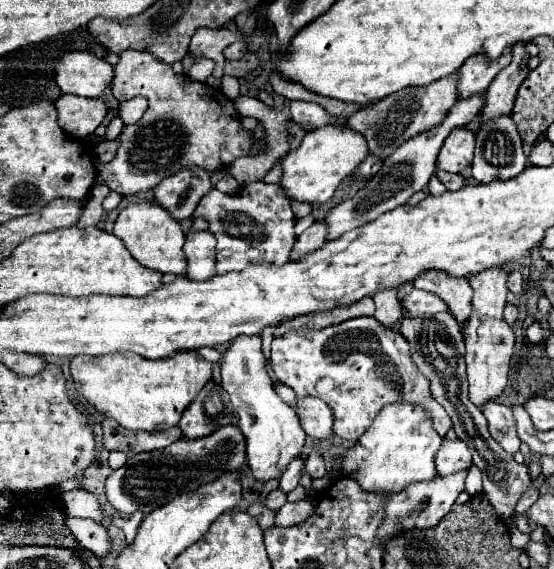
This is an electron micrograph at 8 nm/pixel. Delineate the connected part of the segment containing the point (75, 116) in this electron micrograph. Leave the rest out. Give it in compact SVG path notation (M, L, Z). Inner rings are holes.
M62 94L56 102L58 124L60 128L72 138L86 138L90 136L106 116L106 104L88 102L88 98L76 98L72 94Z

